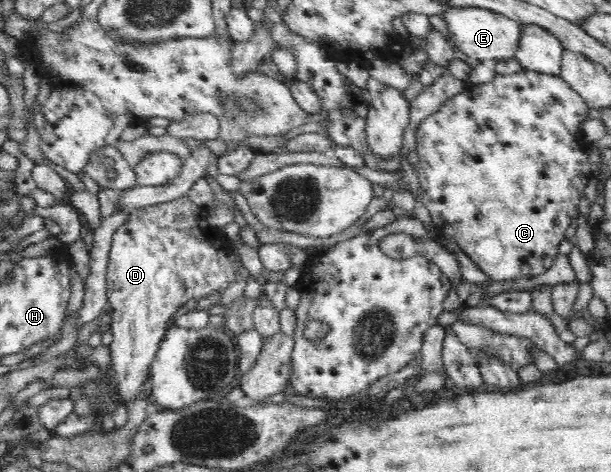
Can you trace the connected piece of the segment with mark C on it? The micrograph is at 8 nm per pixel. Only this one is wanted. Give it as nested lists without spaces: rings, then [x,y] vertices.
[[[520,68],[518,72],[504,75],[497,74],[494,76],[494,78],[492,78],[492,80],[490,80],[490,82],[486,82],[486,84],[478,84],[474,86],[472,83],[466,82],[464,90],[458,92],[458,94],[454,94],[454,96],[450,96],[450,98],[448,98],[448,100],[446,100],[446,102],[444,102],[444,104],[442,104],[442,106],[436,110],[436,112],[432,112],[430,116],[422,118],[422,120],[416,124],[416,128],[414,128],[414,135],[416,135],[415,149],[419,158],[416,164],[417,176],[419,180],[418,194],[421,196],[422,204],[424,204],[428,210],[428,215],[431,215],[438,235],[444,236],[448,240],[455,241],[477,264],[477,266],[480,267],[481,270],[487,275],[491,276],[493,280],[504,281],[509,279],[534,277],[538,276],[538,274],[542,274],[544,270],[548,270],[548,267],[552,264],[554,258],[556,258],[559,254],[558,246],[560,242],[565,239],[564,231],[566,228],[568,228],[570,221],[578,212],[578,202],[580,200],[580,196],[584,195],[584,188],[586,188],[586,184],[588,184],[588,181],[594,177],[592,168],[590,167],[590,154],[588,153],[589,143],[584,140],[584,134],[581,130],[582,123],[585,120],[588,120],[591,110],[592,109],[589,107],[589,105],[586,104],[586,101],[560,75],[556,76]]]

